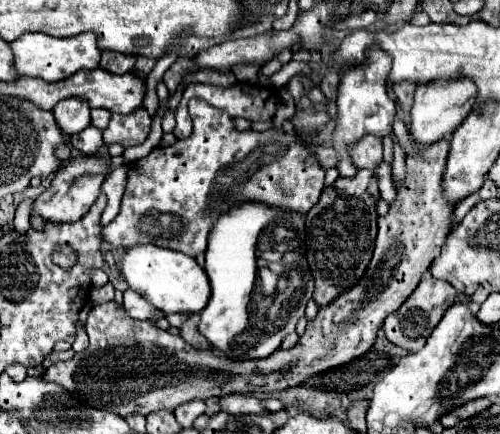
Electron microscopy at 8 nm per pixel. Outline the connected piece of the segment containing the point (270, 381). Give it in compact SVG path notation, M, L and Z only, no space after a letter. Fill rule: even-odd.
M443 139L437 145L423 147L421 155L407 157L407 179L401 187L397 187L397 201L389 207L385 217L379 217L379 233L375 241L375 251L371 263L357 285L343 291L333 299L329 305L321 305L319 313L313 321L307 323L305 333L299 337L299 343L287 351L277 349L271 357L257 359L257 361L233 361L225 355L217 355L215 349L195 349L185 343L181 337L171 335L149 321L135 321L131 319L125 309L113 301L93 305L89 317L85 321L85 329L89 333L89 347L83 353L77 353L73 359L65 363L55 363L43 373L45 383L57 383L65 387L69 393L77 395L89 407L99 411L111 411L121 417L131 413L149 415L153 411L169 409L193 401L193 399L209 399L209 397L223 397L229 393L275 393L295 385L305 383L307 379L345 365L363 353L367 353L377 337L387 315L397 311L403 301L415 291L421 275L429 269L431 261L439 255L441 245L449 233L449 219L453 215L453 207L441 195L441 175L445 169L445 159L449 153L449 143Z

